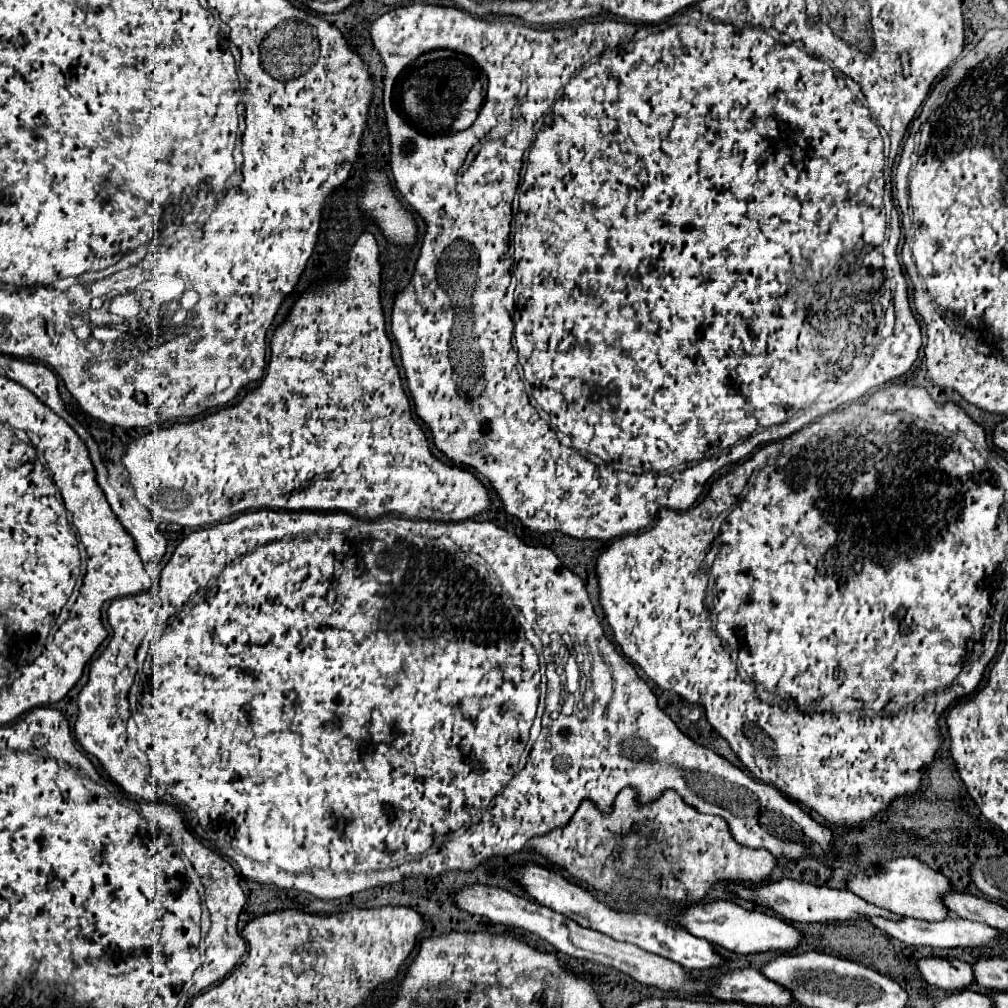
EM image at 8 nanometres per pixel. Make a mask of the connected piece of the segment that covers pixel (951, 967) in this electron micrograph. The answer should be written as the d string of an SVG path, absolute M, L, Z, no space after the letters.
M926 956L926 958L916 960L916 970L924 982L928 982L930 986L948 990L948 992L968 988L974 982L972 966L960 960Z

